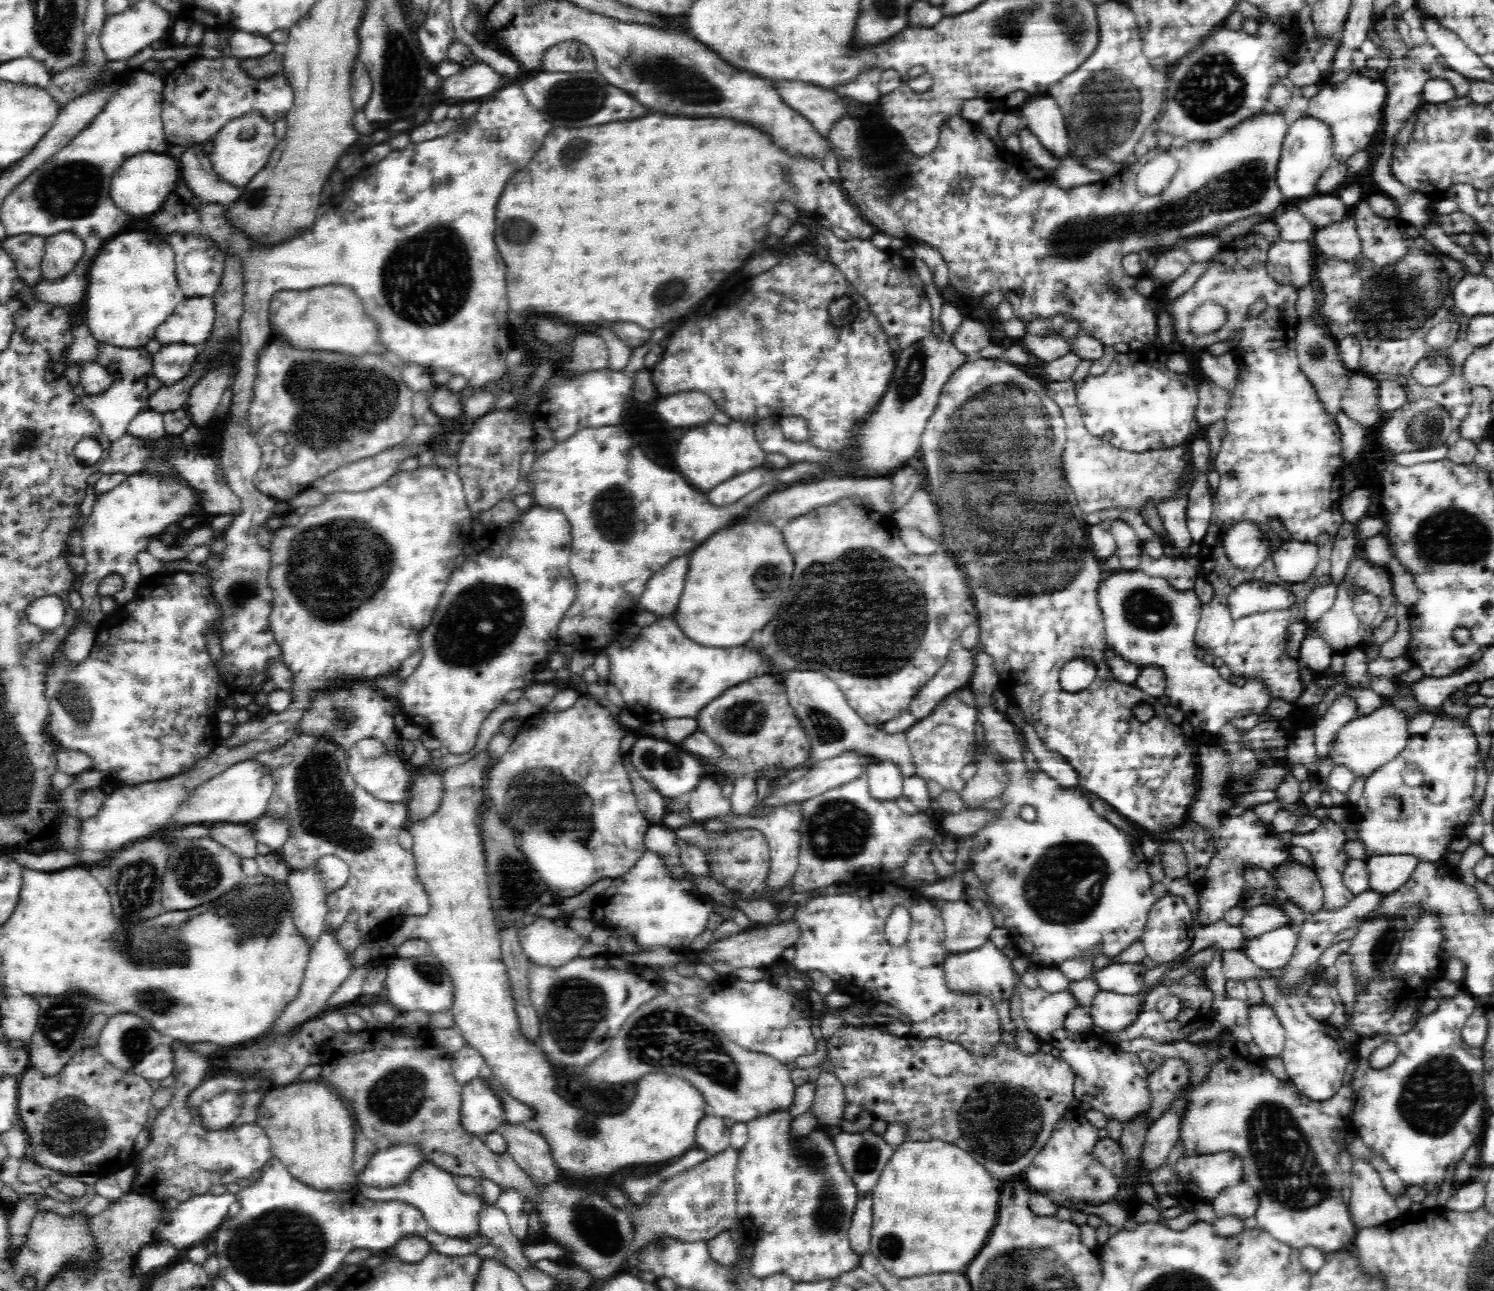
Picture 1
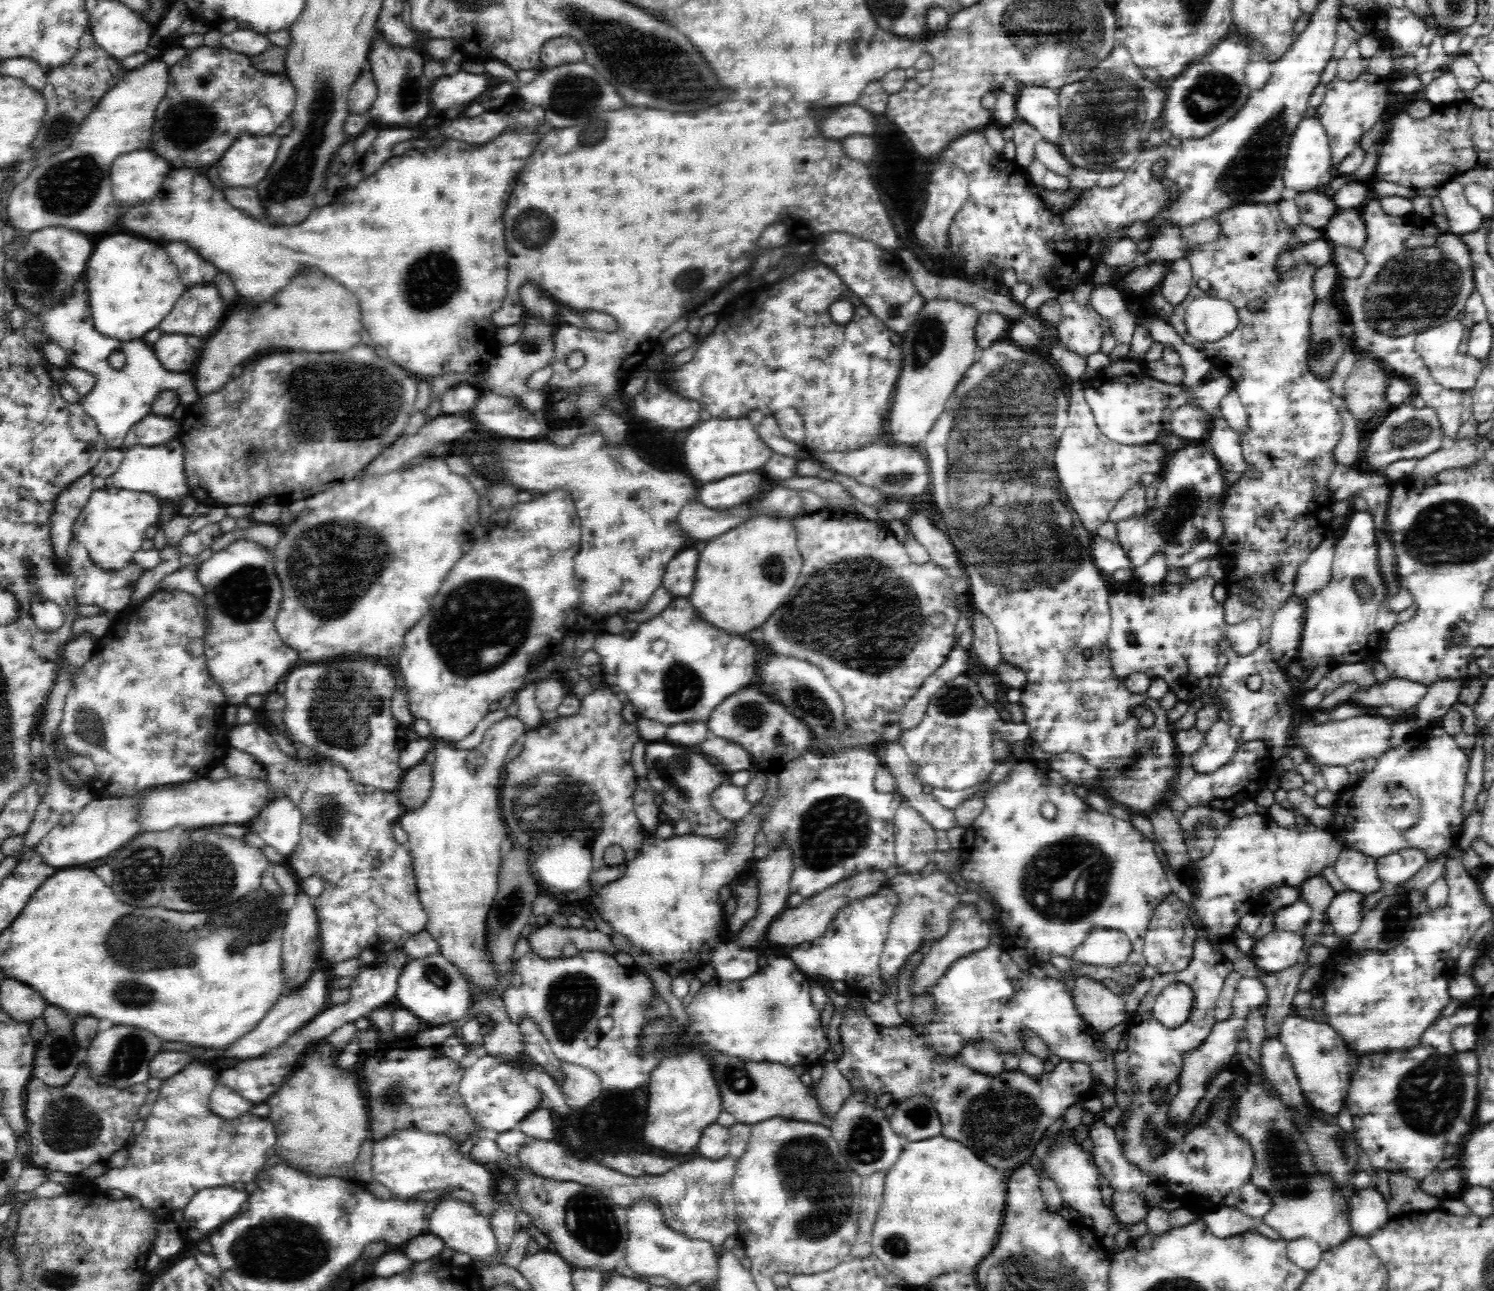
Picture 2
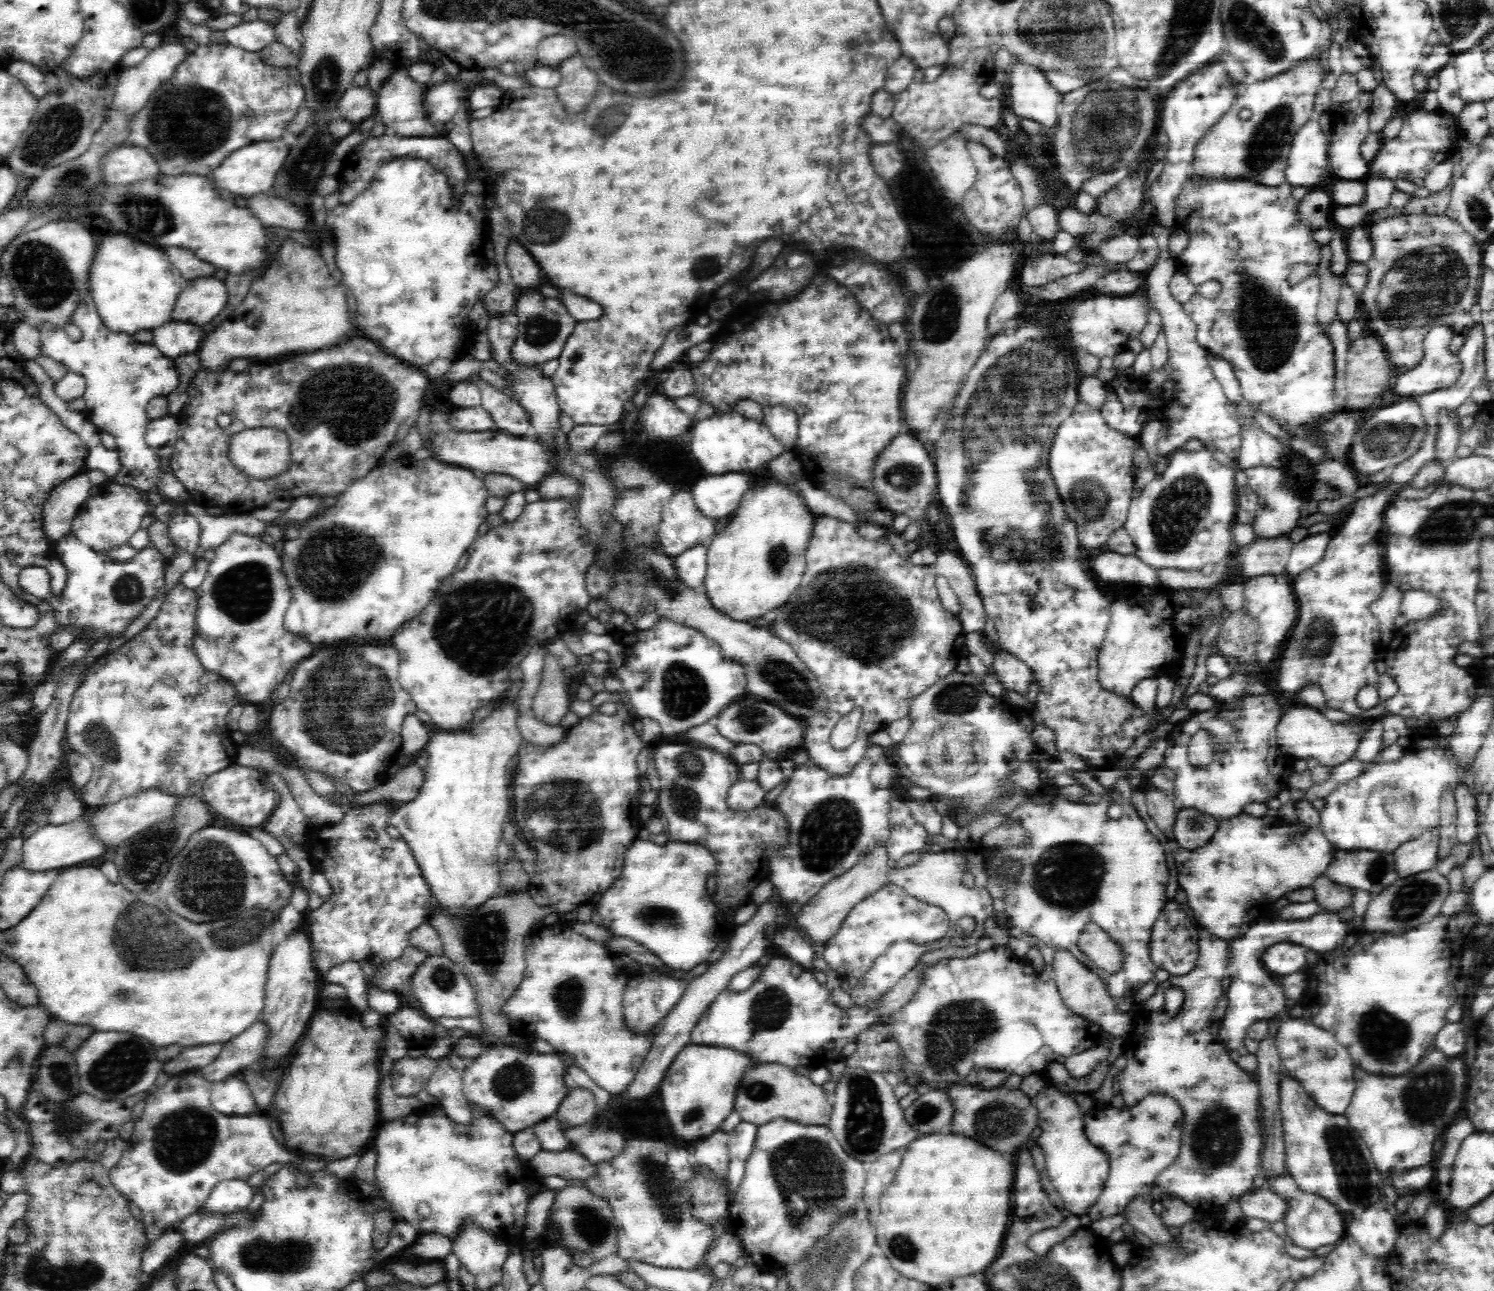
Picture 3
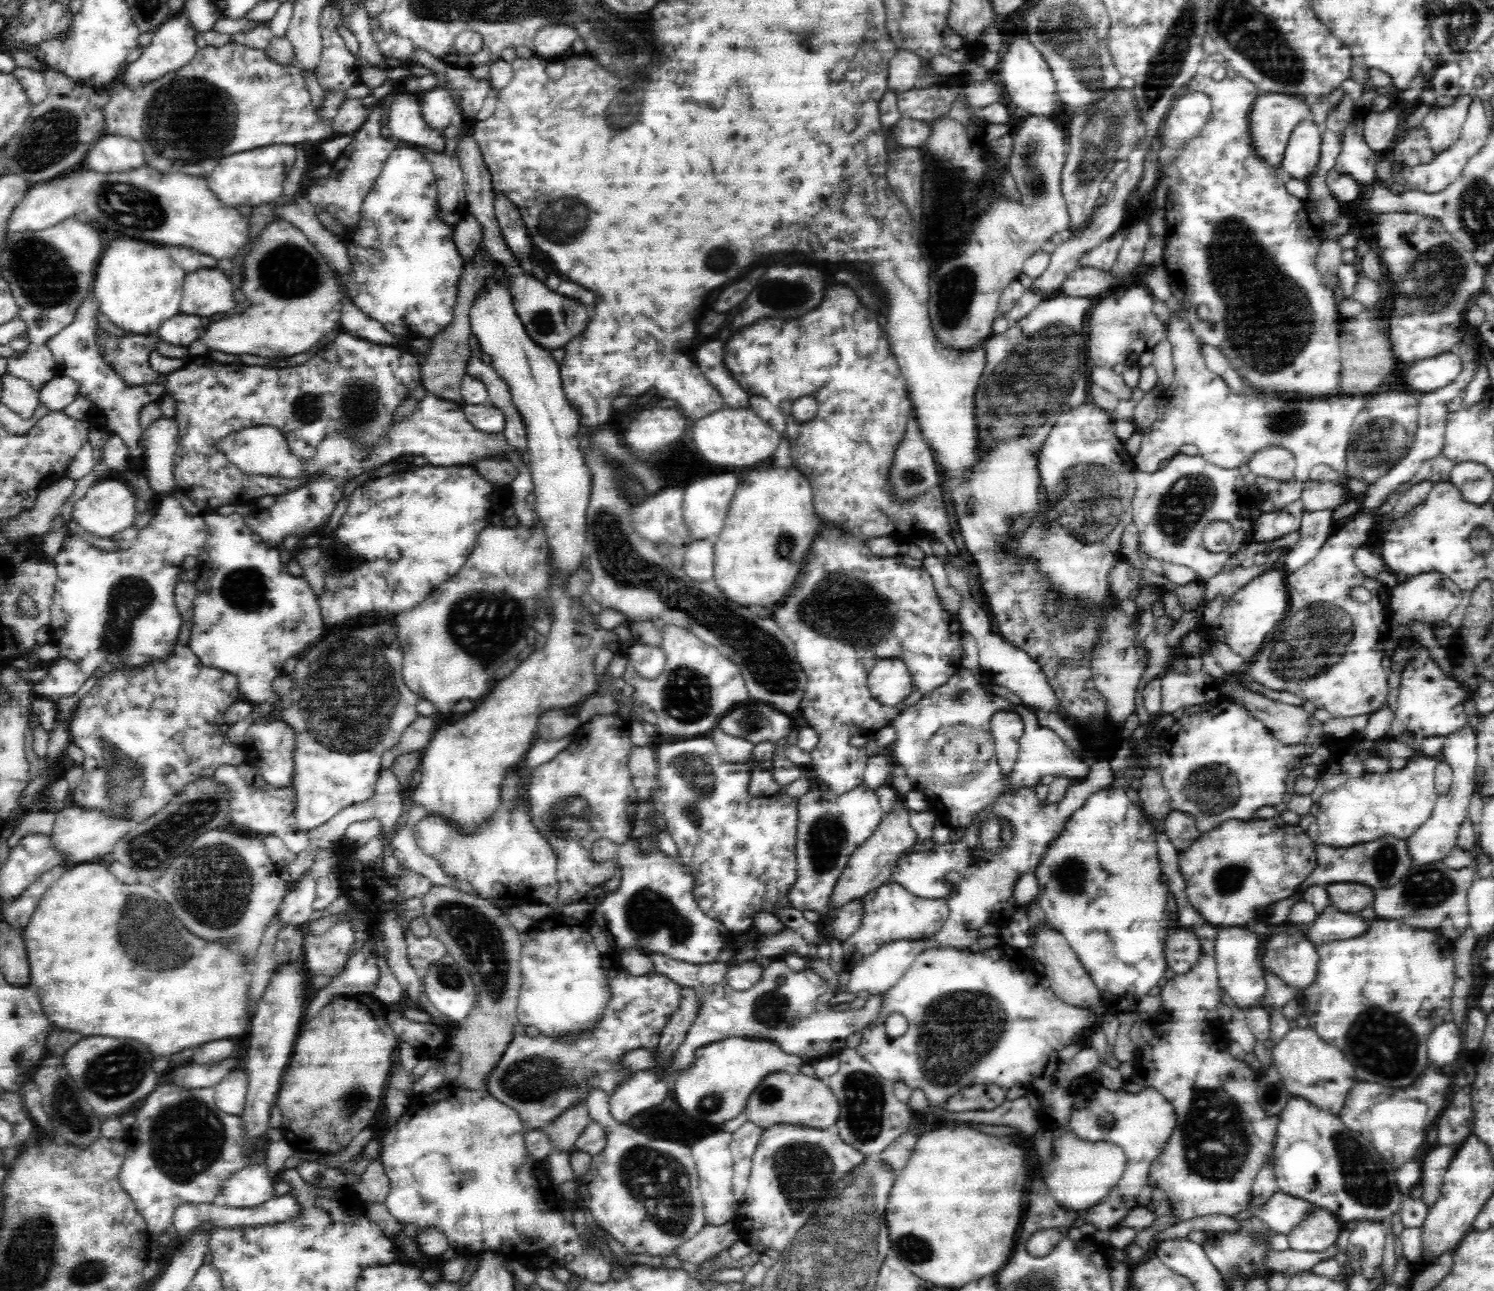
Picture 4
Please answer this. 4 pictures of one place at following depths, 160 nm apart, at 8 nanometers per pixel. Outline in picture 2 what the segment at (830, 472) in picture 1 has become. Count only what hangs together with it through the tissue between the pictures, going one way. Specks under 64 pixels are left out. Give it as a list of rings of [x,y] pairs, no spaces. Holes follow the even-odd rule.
[[[954,300],[926,301],[916,322],[906,332],[902,342],[902,374],[896,382],[892,414],[888,418],[886,440],[892,445],[921,447],[930,428],[942,414],[945,402],[953,393],[966,370],[980,353],[975,344],[974,326],[978,320],[974,307]]]

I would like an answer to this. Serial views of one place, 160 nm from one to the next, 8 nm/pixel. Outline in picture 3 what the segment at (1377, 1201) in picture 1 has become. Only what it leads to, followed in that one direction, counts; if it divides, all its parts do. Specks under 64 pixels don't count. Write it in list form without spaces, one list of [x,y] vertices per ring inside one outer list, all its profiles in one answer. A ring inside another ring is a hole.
[[[1379,1204],[1346,1221],[1346,1234],[1370,1257],[1383,1258],[1399,1236],[1399,1226],[1390,1212]]]

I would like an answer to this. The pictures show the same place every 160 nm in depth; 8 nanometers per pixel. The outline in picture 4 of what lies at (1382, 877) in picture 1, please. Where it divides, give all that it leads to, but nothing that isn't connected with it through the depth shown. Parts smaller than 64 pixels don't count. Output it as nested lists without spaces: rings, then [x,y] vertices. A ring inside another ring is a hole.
[[[1468,722],[1460,730],[1454,730],[1444,737],[1443,749],[1439,754],[1440,759],[1452,769],[1452,782],[1450,790],[1435,800],[1432,814],[1422,826],[1406,839],[1406,851],[1410,854],[1410,866],[1427,865],[1443,861],[1453,846],[1457,845],[1457,830],[1466,812],[1472,795],[1475,793],[1476,767],[1478,760],[1477,736]]]

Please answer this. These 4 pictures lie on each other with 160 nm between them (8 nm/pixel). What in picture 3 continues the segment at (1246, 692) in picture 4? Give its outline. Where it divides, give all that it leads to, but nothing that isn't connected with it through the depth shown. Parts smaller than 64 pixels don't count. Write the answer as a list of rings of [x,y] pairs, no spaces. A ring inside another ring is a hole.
[[[1294,705],[1282,713],[1277,728],[1277,742],[1281,752],[1288,758],[1316,759],[1318,765],[1332,768],[1355,758],[1365,731],[1366,728],[1359,727],[1353,720],[1349,723],[1330,722],[1320,711]]]

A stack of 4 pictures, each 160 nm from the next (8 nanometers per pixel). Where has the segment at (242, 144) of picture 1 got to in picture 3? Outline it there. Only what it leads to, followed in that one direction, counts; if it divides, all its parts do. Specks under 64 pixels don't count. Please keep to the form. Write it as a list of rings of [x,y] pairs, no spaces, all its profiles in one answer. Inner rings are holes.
[[[280,138],[272,141],[252,142],[252,144],[254,146],[242,146],[234,150],[220,163],[220,166],[213,170],[214,180],[220,188],[228,190],[230,194],[238,194],[243,199],[254,198],[254,194],[258,193],[269,193],[289,148],[288,141]]]

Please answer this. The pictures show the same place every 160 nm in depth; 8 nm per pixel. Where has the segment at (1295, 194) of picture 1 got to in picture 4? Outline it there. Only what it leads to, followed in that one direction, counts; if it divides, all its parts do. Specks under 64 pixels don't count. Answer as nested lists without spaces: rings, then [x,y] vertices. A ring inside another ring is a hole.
[[[1310,118],[1302,120],[1290,133],[1281,168],[1288,178],[1306,181],[1320,160],[1320,129]]]

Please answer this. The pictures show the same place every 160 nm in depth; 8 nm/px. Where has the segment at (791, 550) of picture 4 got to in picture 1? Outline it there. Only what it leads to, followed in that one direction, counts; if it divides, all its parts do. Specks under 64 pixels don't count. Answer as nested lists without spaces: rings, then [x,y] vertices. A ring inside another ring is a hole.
[[[742,522],[741,525],[730,526],[728,528],[724,528],[722,530],[718,530],[713,535],[708,537],[700,546],[697,546],[692,552],[690,552],[690,558],[688,562],[688,572],[686,572],[686,576],[684,576],[684,588],[682,588],[682,594],[680,594],[680,600],[678,600],[678,604],[676,606],[676,622],[682,633],[686,634],[686,637],[692,639],[692,641],[702,642],[702,645],[705,647],[712,647],[712,646],[742,646],[742,644],[746,644],[750,638],[752,638],[752,634],[754,632],[758,632],[758,630],[762,630],[764,626],[766,626],[766,622],[770,622],[770,618],[774,618],[774,614],[778,612],[778,608],[780,608],[780,604],[782,604],[782,600],[784,600],[784,594],[788,592],[788,588],[790,588],[790,578],[792,578],[792,568],[794,568],[792,557],[790,557],[790,553],[788,553],[788,547],[786,547],[784,539],[782,539],[782,533],[780,530],[779,525],[775,524],[764,524],[762,522]]]

